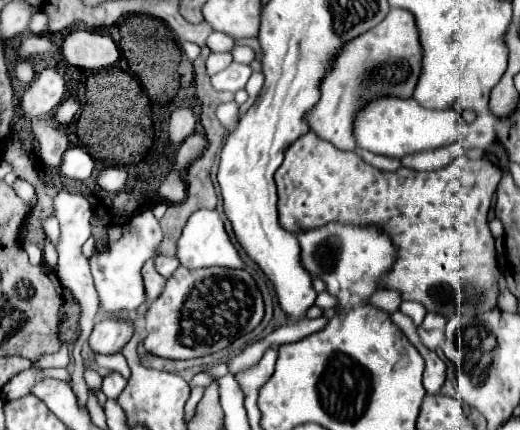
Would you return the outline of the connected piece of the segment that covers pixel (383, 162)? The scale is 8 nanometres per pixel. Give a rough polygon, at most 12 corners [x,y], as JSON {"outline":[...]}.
{"outline":[[357,149],[369,165],[381,171],[397,171],[399,159]]}

